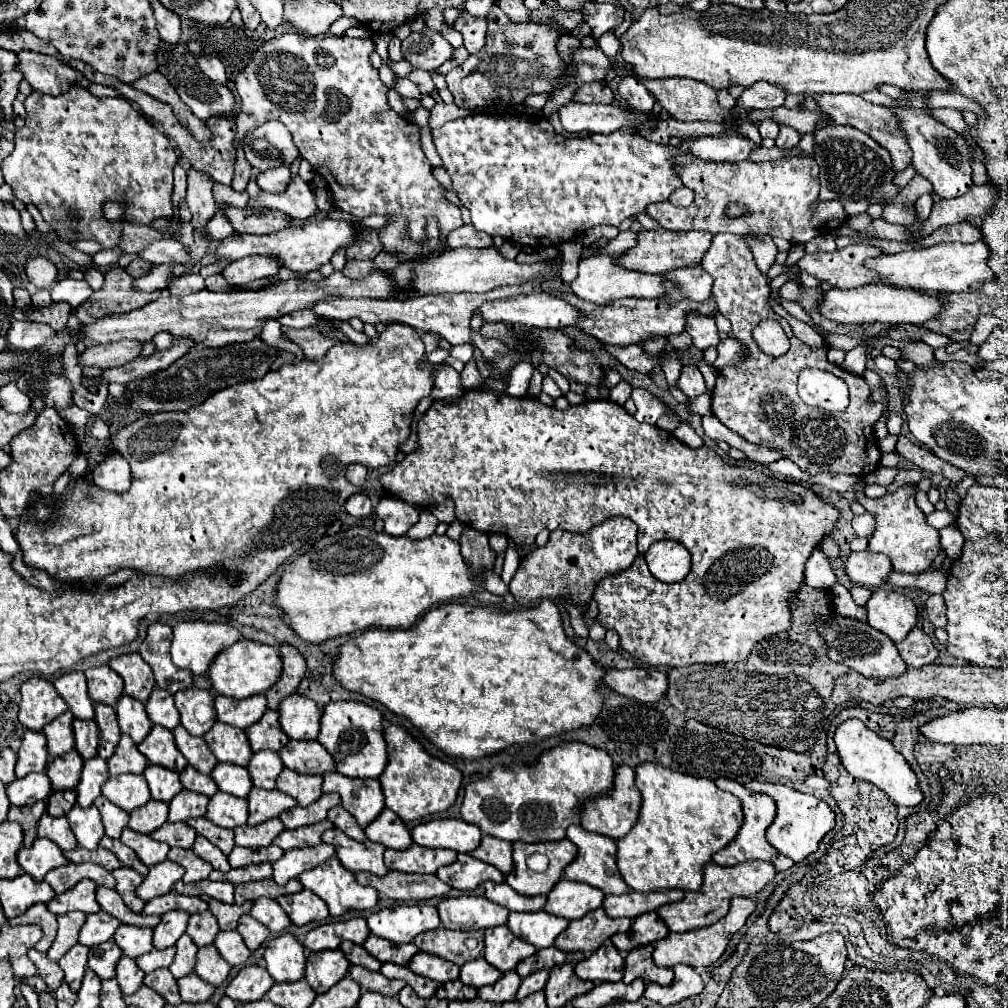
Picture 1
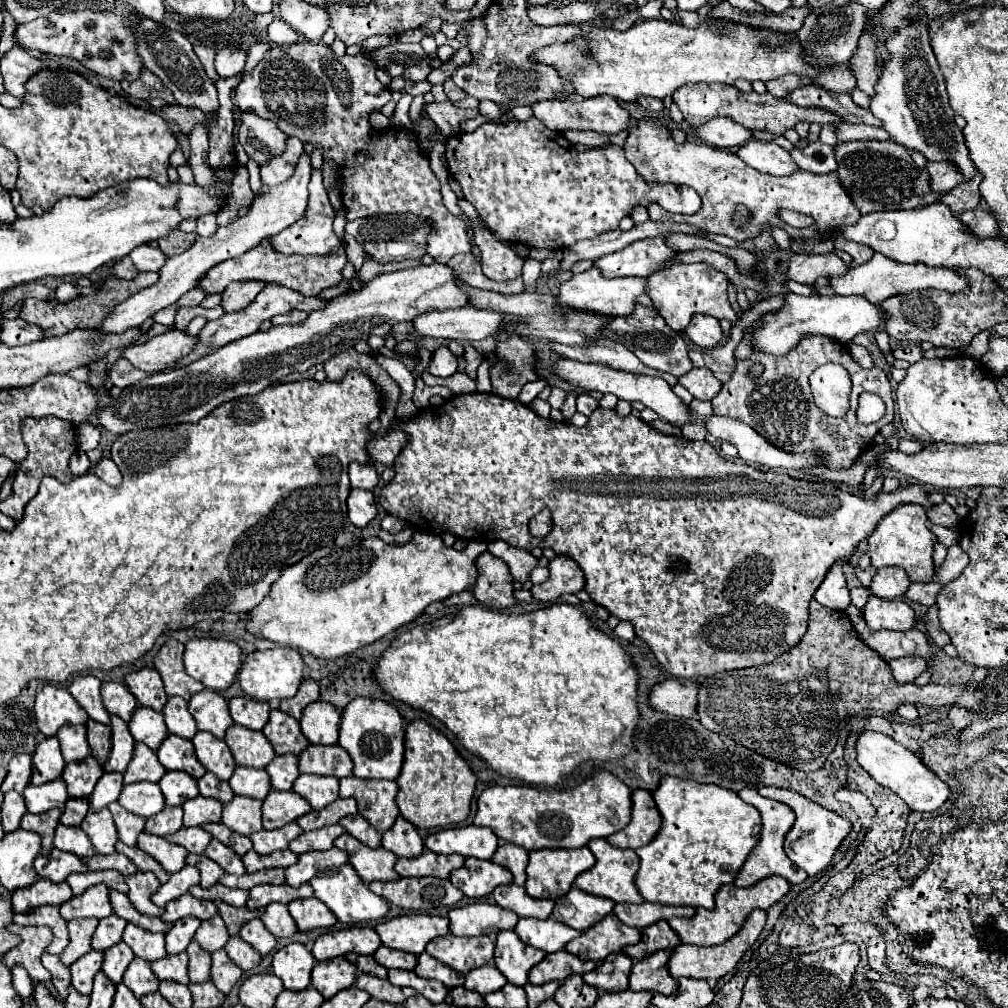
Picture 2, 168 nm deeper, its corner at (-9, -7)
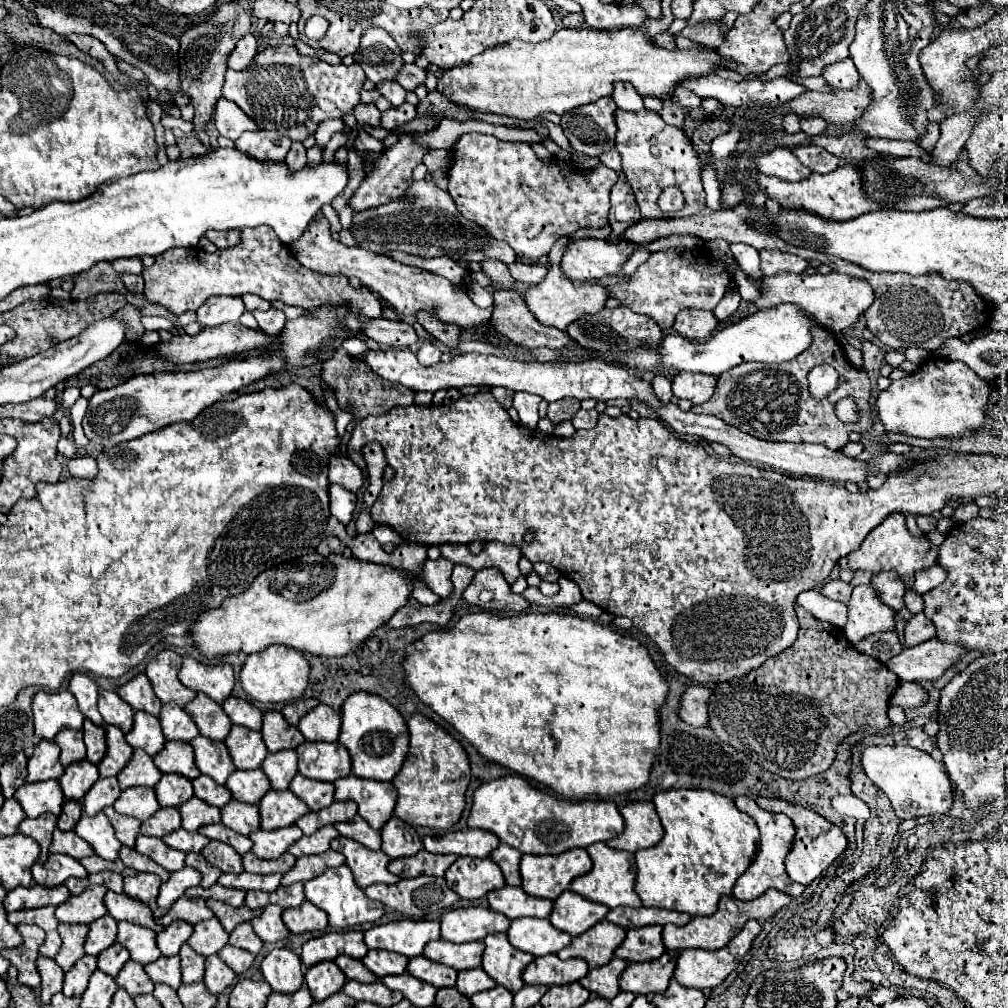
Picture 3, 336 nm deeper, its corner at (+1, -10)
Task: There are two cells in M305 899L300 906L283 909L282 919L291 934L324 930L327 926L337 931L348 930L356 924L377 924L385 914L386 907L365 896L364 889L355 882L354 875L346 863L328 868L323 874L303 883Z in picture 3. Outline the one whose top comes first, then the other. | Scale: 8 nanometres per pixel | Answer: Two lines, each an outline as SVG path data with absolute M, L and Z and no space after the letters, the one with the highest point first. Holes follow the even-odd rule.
M346 863L335 868L328 868L323 874L303 883L305 900L312 902L315 906L324 910L327 915L329 926L337 931L348 930L356 924L374 923L377 924L385 914L386 907L365 896L364 889L355 882L354 875Z
M305 899L300 906L283 909L282 919L291 934L322 931L329 926L326 912Z

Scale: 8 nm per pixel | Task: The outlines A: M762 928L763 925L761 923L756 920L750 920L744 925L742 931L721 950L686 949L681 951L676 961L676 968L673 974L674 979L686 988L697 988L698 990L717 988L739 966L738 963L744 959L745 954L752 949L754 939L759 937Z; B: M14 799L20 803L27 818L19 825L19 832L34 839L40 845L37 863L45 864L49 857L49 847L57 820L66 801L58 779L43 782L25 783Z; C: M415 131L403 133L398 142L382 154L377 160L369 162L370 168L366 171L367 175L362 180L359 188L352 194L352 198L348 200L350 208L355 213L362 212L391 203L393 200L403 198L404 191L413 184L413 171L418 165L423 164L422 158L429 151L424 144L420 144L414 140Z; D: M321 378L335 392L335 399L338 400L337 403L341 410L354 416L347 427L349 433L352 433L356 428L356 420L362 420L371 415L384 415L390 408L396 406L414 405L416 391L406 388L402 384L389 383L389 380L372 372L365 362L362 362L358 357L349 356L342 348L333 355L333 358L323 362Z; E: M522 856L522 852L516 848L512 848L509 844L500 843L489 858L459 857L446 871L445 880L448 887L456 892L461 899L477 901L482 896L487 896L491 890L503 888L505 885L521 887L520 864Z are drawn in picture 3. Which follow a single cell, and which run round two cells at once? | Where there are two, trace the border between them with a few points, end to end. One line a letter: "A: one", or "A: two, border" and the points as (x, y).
A: one
B: two, border (56, 816), (48, 812), (33, 818), (27, 817)
C: one
D: one
E: two, border (489, 856), (503, 874), (506, 884)

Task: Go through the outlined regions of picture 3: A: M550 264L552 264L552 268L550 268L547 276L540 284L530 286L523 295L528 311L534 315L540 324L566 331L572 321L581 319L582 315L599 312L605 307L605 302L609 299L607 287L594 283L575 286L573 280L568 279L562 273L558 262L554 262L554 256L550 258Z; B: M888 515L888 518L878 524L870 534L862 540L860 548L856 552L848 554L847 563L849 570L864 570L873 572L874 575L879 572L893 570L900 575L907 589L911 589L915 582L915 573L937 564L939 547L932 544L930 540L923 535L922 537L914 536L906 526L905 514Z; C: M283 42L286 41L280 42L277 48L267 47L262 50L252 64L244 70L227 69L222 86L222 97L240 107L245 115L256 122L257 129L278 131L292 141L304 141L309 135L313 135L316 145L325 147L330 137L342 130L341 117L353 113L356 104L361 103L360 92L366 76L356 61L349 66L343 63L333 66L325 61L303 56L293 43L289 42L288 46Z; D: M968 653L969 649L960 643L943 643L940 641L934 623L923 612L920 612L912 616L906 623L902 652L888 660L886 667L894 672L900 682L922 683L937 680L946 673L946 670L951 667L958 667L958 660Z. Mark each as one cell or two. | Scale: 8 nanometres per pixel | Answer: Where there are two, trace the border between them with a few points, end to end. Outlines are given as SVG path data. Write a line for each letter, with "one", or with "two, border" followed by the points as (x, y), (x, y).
A: one
B: one
C: two, border (340, 119), (325, 119), (315, 129), (313, 134)
D: two, border (936, 637), (931, 637), (916, 645), (903, 647)

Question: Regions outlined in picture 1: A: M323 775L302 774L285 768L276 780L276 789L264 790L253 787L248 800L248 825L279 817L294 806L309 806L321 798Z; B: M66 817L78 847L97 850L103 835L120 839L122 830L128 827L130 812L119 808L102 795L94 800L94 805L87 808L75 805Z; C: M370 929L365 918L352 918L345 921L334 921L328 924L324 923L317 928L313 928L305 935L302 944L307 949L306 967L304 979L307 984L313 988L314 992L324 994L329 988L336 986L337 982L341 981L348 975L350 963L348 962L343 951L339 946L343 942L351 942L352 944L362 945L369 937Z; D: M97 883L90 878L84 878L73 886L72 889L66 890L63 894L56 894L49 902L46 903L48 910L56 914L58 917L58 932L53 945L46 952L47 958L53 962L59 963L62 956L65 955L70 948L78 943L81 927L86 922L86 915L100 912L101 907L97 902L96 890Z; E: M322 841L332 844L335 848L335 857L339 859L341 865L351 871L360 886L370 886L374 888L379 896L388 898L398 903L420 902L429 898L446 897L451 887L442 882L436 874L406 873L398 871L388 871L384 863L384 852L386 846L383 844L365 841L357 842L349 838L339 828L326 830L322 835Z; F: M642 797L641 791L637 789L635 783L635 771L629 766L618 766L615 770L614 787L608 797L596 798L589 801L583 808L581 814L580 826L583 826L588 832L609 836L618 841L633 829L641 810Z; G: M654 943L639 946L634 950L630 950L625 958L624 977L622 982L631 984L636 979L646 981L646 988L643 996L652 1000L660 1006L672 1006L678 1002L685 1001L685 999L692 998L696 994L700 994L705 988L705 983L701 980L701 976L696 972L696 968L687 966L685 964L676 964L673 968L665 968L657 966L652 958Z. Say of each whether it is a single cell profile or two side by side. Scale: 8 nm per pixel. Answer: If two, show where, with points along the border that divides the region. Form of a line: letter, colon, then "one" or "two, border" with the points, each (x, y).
A: two, border (275, 789), (288, 793), (298, 804)
B: two, border (94, 804), (100, 814), (105, 834)
C: two, border (338, 949), (322, 950), (307, 952)
D: two, border (86, 914), (80, 910), (73, 910), (66, 911), (57, 916)
E: two, border (388, 871), (381, 876), (374, 875), (369, 871), (356, 871), (354, 873)
F: one
G: two, border (672, 968), (673, 977), (667, 985), (661, 985), (653, 981), (646, 983)

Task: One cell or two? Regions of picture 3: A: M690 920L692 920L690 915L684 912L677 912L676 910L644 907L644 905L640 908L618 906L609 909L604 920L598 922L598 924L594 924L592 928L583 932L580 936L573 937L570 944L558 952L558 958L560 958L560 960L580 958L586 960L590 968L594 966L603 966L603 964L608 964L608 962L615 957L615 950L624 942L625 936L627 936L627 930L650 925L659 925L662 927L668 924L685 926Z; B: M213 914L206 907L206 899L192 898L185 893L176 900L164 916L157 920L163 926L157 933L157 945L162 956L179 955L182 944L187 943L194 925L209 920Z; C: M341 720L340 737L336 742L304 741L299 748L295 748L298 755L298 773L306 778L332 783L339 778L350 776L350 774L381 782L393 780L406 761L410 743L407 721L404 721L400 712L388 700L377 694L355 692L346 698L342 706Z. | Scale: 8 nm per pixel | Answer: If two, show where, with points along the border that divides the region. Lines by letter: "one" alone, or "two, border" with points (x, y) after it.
A: two, border (604, 919), (616, 923), (626, 931)
B: two, border (193, 925), (187, 921), (174, 920), (163, 927)
C: two, border (336, 741), (339, 741), (349, 753), (351, 773)

